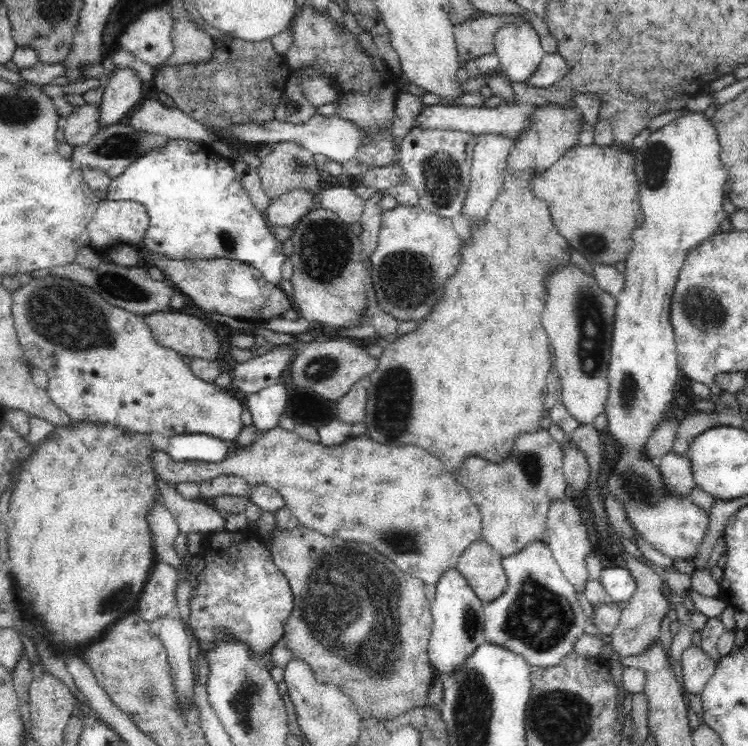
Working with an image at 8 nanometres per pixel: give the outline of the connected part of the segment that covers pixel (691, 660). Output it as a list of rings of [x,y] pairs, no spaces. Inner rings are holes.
[[[690,645],[680,658],[686,692],[700,696],[714,674],[717,663],[698,645]]]

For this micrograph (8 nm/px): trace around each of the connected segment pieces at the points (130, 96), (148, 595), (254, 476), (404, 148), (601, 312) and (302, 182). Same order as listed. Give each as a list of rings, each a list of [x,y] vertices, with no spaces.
[[[115,69],[104,85],[104,92],[99,104],[100,127],[126,121],[130,110],[140,102],[142,83],[138,73],[132,69]]]
[[[155,561],[136,606],[136,612],[144,620],[151,622],[172,610],[178,573],[176,567],[164,561]]]
[[[276,426],[273,430],[268,430],[266,434],[261,434],[252,445],[246,448],[235,447],[234,451],[220,462],[198,462],[197,460],[176,462],[166,451],[161,452],[158,450],[158,452],[151,454],[151,465],[152,469],[156,472],[156,476],[159,476],[160,479],[166,482],[200,484],[206,480],[218,478],[218,476],[238,476],[249,486],[260,486],[260,484],[264,484],[276,490],[278,495],[284,499],[285,508],[296,515],[300,526],[317,530],[326,537],[338,536],[347,541],[356,541],[366,544],[392,561],[402,572],[419,578],[424,585],[435,585],[445,570],[456,567],[459,557],[464,553],[464,550],[467,550],[468,546],[472,545],[472,542],[478,540],[481,536],[481,514],[479,513],[479,508],[476,506],[476,503],[470,498],[468,491],[455,480],[455,476],[451,474],[451,472],[445,470],[444,465],[435,456],[432,456],[432,454],[426,450],[415,445],[406,445],[398,448],[394,446],[384,446],[363,435],[351,439],[342,445],[334,447],[322,446],[320,443],[307,442],[294,432],[289,432],[285,430],[285,428]]]
[[[412,128],[400,142],[400,166],[419,194],[419,206],[444,218],[463,212],[471,180],[475,137],[472,133],[448,129]]]
[[[568,264],[556,270],[548,278],[548,298],[541,312],[542,326],[554,348],[555,368],[561,382],[561,402],[568,413],[579,423],[594,424],[595,419],[605,412],[608,396],[608,364],[611,354],[613,322],[615,319],[615,297],[604,292],[596,282],[593,273],[584,274],[578,266]]]
[[[295,142],[275,143],[273,151],[261,160],[257,171],[260,175],[263,189],[269,199],[288,194],[294,188],[299,188],[299,190],[311,192],[312,194],[319,192],[322,169],[316,165],[311,152]]]

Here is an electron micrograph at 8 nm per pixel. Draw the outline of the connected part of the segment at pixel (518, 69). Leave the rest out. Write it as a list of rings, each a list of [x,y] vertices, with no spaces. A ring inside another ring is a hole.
[[[508,23],[495,32],[495,53],[500,60],[498,71],[510,82],[527,82],[536,73],[546,52],[540,45],[537,30],[531,23]]]

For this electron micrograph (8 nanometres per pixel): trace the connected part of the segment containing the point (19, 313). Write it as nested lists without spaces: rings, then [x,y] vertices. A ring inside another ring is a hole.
[[[45,274],[38,275],[40,278],[35,278],[28,284],[21,286],[18,290],[11,293],[11,311],[13,323],[17,332],[21,349],[24,351],[24,356],[31,367],[36,366],[40,370],[44,370],[49,378],[49,383],[46,392],[55,406],[58,406],[72,422],[85,421],[90,423],[98,423],[102,425],[111,425],[116,428],[122,428],[130,433],[158,433],[163,437],[171,437],[172,435],[184,434],[206,434],[215,438],[220,438],[222,441],[228,441],[234,444],[242,431],[241,415],[246,407],[240,400],[233,395],[233,389],[224,390],[218,389],[215,383],[207,383],[196,377],[190,366],[182,361],[180,354],[175,350],[160,346],[151,333],[150,327],[144,322],[144,315],[134,314],[128,310],[121,309],[106,302],[99,294],[96,294],[91,288],[82,286],[77,282],[73,282],[68,278],[42,278]]]

